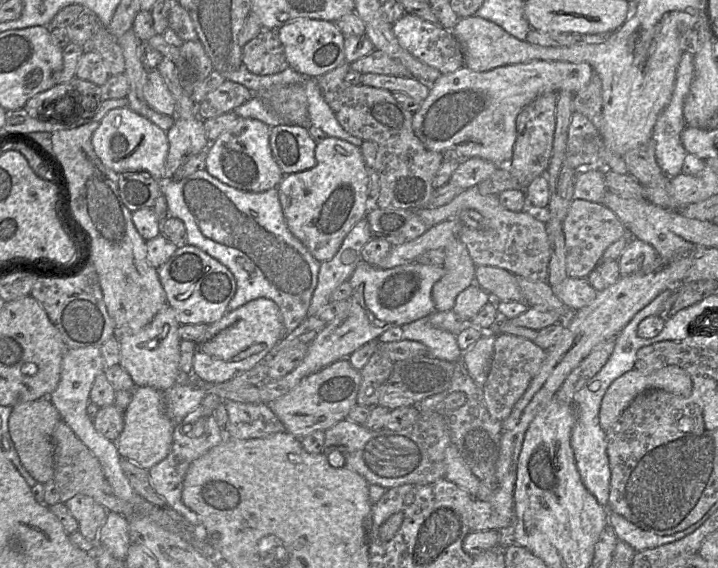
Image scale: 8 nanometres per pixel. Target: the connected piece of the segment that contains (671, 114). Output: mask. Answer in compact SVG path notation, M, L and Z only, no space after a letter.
M683 53L677 68L676 79L671 99L666 107L659 114L652 132L652 141L655 142L655 159L663 173L673 178L681 173L685 156L688 154L681 142L681 133L686 127L683 116L684 101L694 77L694 56L690 53Z

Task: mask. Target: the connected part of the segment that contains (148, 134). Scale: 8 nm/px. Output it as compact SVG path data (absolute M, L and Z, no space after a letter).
M129 107L110 110L99 121L91 143L104 166L115 173L147 172L158 182L162 181L169 150L167 133Z

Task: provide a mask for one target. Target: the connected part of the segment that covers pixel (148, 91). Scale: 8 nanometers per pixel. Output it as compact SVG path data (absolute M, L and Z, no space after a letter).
M157 69L147 71L143 94L154 111L168 116L176 115L176 102Z

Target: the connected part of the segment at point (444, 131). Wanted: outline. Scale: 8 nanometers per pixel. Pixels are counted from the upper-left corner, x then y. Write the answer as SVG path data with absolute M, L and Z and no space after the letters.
M533 60L484 72L473 71L463 66L452 73L440 75L430 85L428 96L413 114L413 131L428 150L442 153L447 149L453 149L463 159L479 157L494 163L497 167L502 167L507 165L512 158L517 135L516 119L521 110L547 92L569 91L575 95L588 85L592 75L592 67L585 62Z

